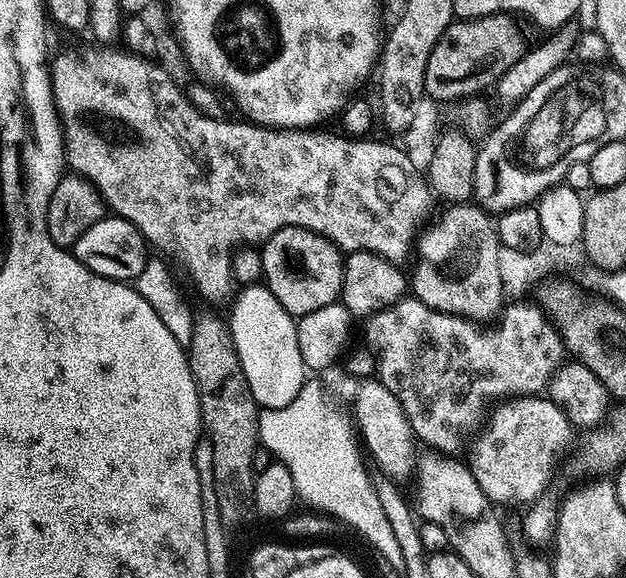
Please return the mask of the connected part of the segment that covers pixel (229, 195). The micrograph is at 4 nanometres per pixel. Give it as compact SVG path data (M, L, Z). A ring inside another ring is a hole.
M96 46L93 52L88 52L85 56L75 56L72 52L64 52L60 57L53 59L50 64L50 75L52 77L52 96L56 99L56 110L60 114L60 122L64 125L64 145L66 147L66 164L73 173L85 176L91 184L95 184L100 192L101 198L104 199L105 205L115 215L120 216L123 220L129 220L132 225L144 235L145 241L153 249L161 248L173 261L181 260L192 280L196 283L196 288L208 300L224 300L234 288L232 279L232 253L241 246L256 246L261 242L268 240L278 230L286 226L298 226L306 230L314 230L322 234L330 242L334 242L341 252L347 254L350 252L373 252L382 258L391 260L393 264L403 265L404 259L408 255L411 257L414 252L414 245L417 243L422 229L429 223L428 215L432 212L432 202L434 195L429 188L425 173L419 172L414 168L404 150L399 143L387 144L384 140L372 140L373 138L353 138L347 134L335 136L332 132L320 132L324 130L305 130L302 128L266 128L263 124L253 124L243 122L244 124L231 124L228 118L215 120L206 118L191 104L188 100L187 91L176 81L166 74L166 70L160 67L159 63L151 60L144 60L140 56L134 56L127 50L121 50L116 46ZM116 108L126 108L126 112L134 112L134 116L158 116L164 118L168 126L176 126L176 134L182 138L184 146L192 146L190 156L194 158L158 158L142 152L130 152L128 158L108 158L104 146L96 146L98 142L90 142L86 130L78 126L78 118L82 112L88 110L104 110L104 112L116 112Z

